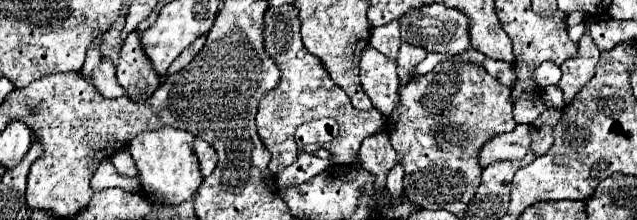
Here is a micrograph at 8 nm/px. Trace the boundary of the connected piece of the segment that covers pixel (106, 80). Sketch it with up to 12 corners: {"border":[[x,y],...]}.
{"border":[[102,57],[92,71],[94,85],[104,97],[122,97],[116,65]]}

